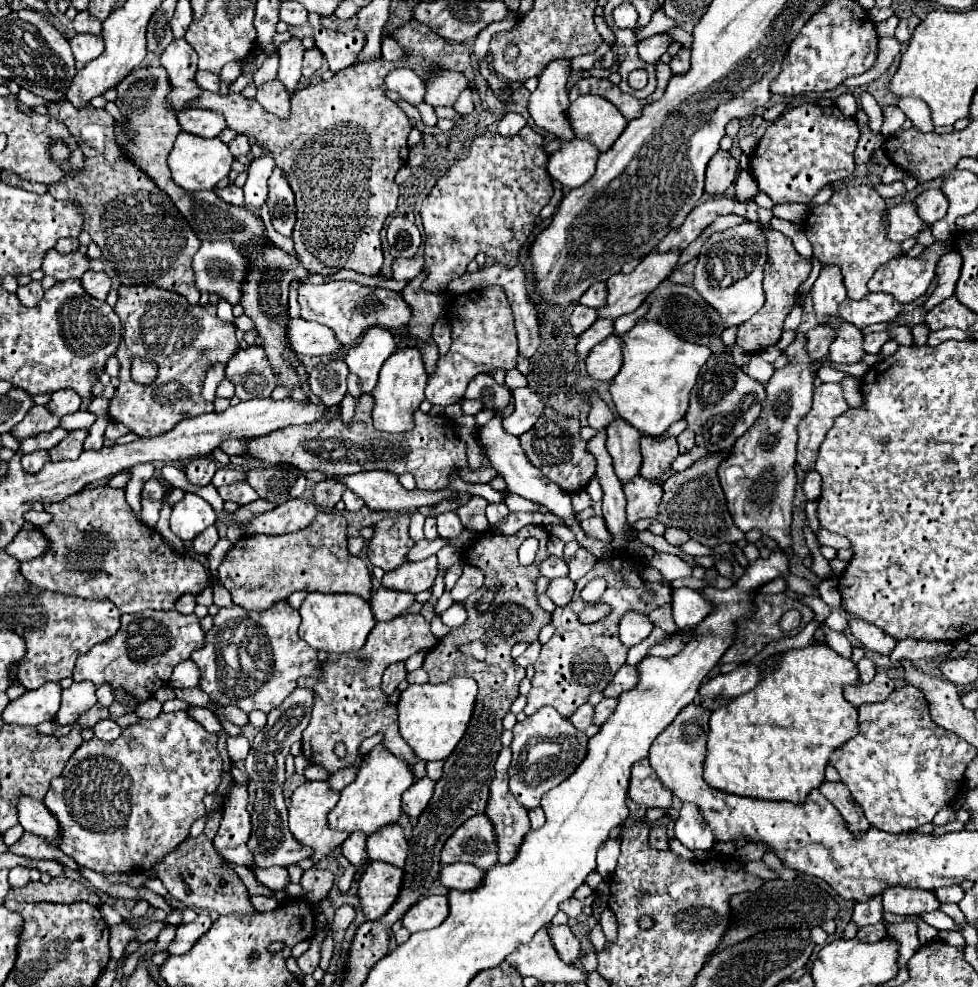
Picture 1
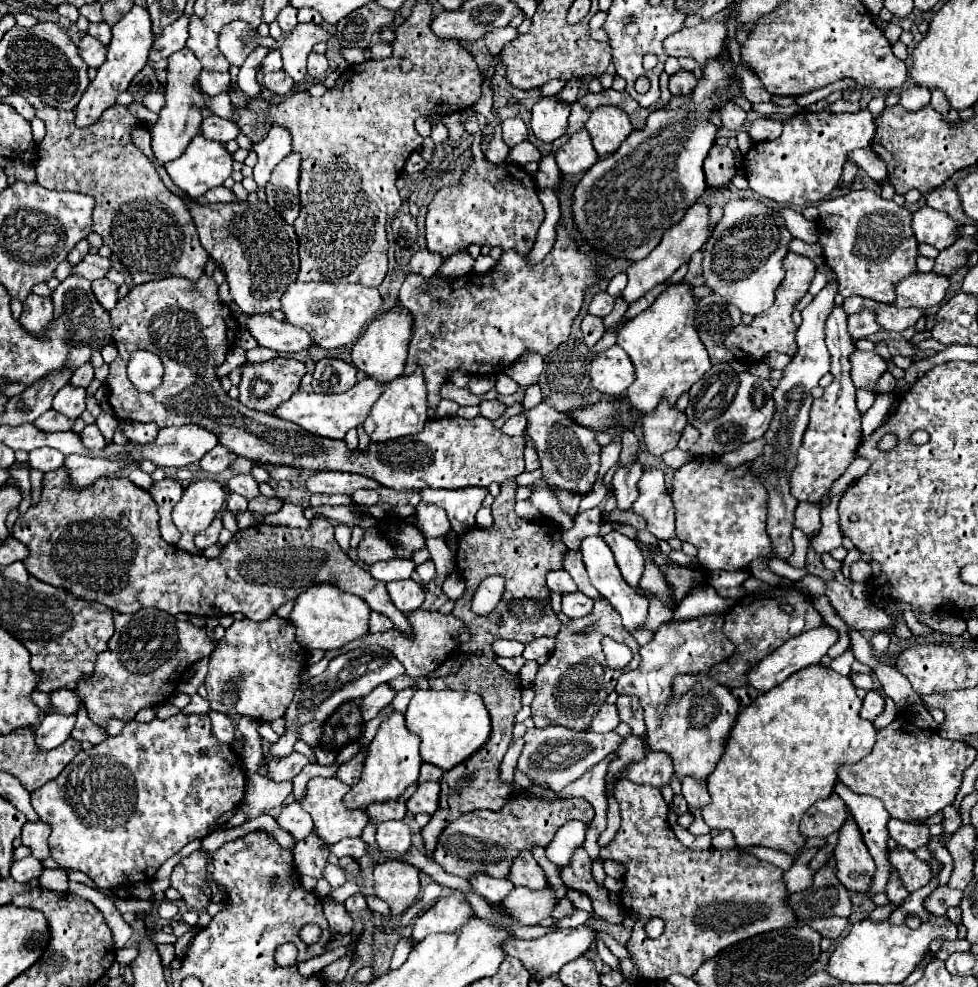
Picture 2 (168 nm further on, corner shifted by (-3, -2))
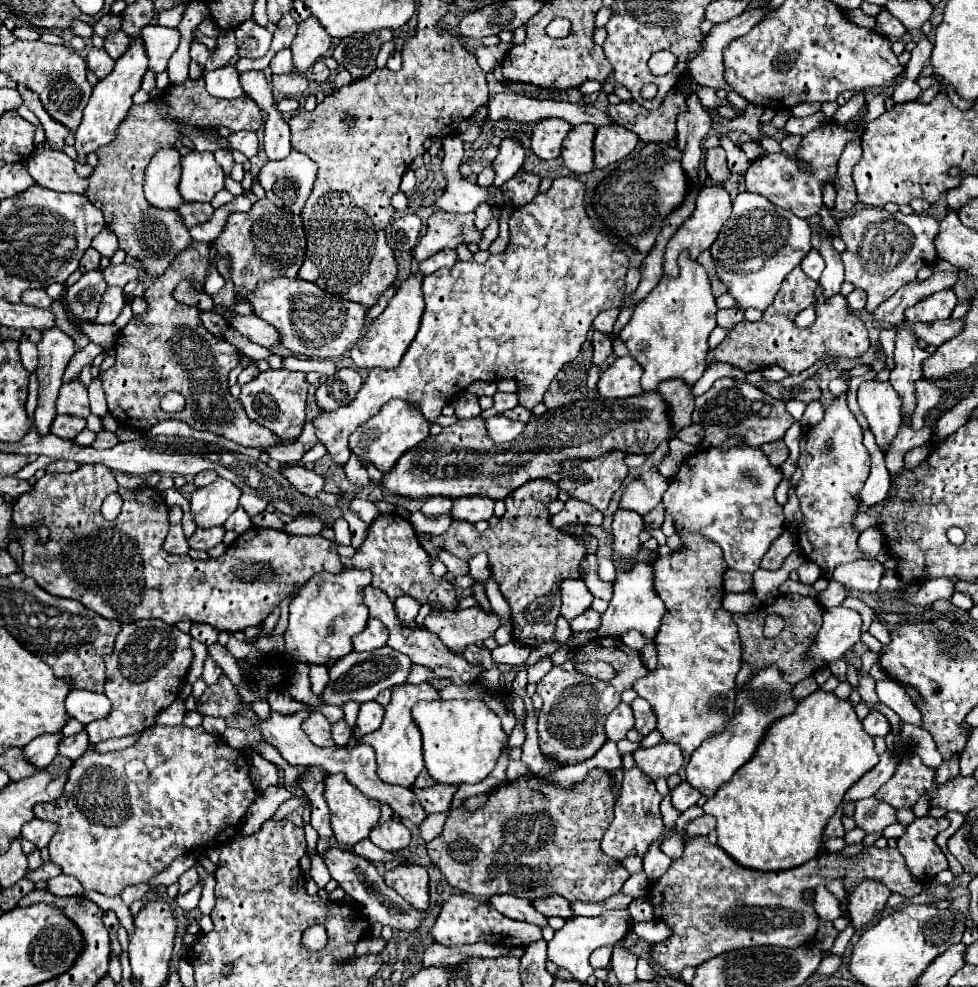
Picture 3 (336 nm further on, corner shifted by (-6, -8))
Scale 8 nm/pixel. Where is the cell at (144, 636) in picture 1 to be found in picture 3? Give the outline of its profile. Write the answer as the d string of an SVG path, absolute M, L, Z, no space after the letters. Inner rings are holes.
M139 619L121 625L115 649L105 657L105 695L111 701L111 711L107 717L85 727L90 744L135 735L141 729L155 725L155 715L177 699L179 687L187 681L187 673L193 663L189 643L191 637L187 633L161 619Z

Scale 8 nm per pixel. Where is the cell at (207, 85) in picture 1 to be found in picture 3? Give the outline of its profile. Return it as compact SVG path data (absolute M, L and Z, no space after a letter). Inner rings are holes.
M219 67L213 71L203 71L203 79L207 85L209 95L221 97L221 99L235 99L245 95L241 81L239 81L239 71L235 67Z

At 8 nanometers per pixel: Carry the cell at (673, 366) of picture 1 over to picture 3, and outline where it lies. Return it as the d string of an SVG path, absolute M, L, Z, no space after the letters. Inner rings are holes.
M683 253L679 257L679 269L681 269L679 277L675 277L675 279L663 277L659 281L655 291L651 291L635 307L631 321L619 333L629 349L629 355L643 367L641 387L645 389L645 393L657 391L659 383L663 383L667 379L681 379L689 387L693 387L701 379L701 375L705 373L705 367L707 367L707 349L709 349L707 339L709 339L709 333L715 329L715 313L717 313L715 297L711 293L711 285L709 285L705 269L697 261L689 259L687 253Z

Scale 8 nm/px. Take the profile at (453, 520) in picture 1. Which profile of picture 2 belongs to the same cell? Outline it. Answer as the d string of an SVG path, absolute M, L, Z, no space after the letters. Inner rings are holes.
M420 501L416 505L414 517L416 517L418 529L422 531L424 537L444 537L452 529L446 513L442 511L442 507L436 507L432 503L422 503Z

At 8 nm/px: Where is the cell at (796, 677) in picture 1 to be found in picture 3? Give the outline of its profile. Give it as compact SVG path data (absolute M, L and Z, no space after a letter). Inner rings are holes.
M817 689L801 699L791 715L773 721L755 755L735 771L727 785L721 785L715 797L707 799L703 811L717 821L717 843L743 867L759 871L791 869L811 861L819 851L819 841L827 819L837 811L845 791L857 783L879 757L873 751L873 737L865 733L849 699L839 699L835 693Z

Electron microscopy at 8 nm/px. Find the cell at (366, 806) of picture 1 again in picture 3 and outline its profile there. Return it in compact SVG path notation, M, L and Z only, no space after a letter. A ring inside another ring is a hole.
M429 683L423 685L397 685L393 687L393 695L391 695L391 703L385 707L385 717L383 723L377 731L361 737L356 742L354 735L351 734L348 747L353 748L359 744L371 745L375 749L377 755L377 775L389 783L389 785L401 785L401 787L413 787L417 775L425 769L423 763L423 749L421 749L421 733L415 725L415 721L411 719L411 709L415 703L419 701L429 701L429 699L439 699L439 691L435 691Z

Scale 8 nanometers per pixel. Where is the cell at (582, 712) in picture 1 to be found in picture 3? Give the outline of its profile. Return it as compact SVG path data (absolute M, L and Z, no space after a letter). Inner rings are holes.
M621 703L619 707L615 707L609 717L607 717L607 723L605 723L605 735L609 741L621 741L625 739L627 731L633 729L633 713L631 713L631 707L627 703Z

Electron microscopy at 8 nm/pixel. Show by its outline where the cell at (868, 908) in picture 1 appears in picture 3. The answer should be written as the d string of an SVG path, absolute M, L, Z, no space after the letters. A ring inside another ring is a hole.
M877 797L861 799L855 803L855 823L859 829L863 829L867 835L877 833L883 835L885 827L897 823L895 819L895 809L891 809L887 803L879 801Z

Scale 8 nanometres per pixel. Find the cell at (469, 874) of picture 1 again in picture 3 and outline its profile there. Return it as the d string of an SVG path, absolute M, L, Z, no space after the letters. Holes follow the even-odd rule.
M495 895L489 899L489 903L503 915L517 919L517 921L531 921L539 927L547 925L547 919L533 909L533 905L527 899L519 899L513 895Z

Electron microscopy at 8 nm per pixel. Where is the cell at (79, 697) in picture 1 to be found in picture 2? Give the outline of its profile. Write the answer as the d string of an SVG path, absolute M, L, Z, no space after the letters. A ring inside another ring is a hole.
M46 715L42 723L36 727L36 745L44 751L50 751L58 745L62 745L76 723L76 717L64 717L64 715Z

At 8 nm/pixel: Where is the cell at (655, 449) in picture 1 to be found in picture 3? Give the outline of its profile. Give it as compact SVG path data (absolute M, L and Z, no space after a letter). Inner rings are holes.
M663 381L657 389L661 397L667 403L669 409L669 421L671 421L671 435L669 439L675 439L677 433L691 425L691 413L693 413L693 395L691 387L683 385L683 381Z

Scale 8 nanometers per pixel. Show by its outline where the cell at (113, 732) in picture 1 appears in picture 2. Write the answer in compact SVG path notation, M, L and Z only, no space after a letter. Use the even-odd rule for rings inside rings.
M82 703L80 706L80 711L78 711L78 715L76 715L76 725L74 725L70 737L76 739L76 741L80 741L80 743L84 743L84 741L88 741L88 743L92 743L92 745L102 743L102 741L106 739L104 731L102 731L100 727L96 727L96 725L88 719L85 705Z

